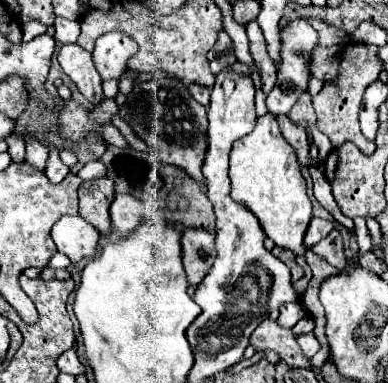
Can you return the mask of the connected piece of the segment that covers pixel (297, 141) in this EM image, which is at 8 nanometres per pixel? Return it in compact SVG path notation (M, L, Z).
M279 114L279 116L275 116L275 118L277 118L277 122L279 122L279 128L281 128L283 138L295 148L297 160L299 160L303 166L309 166L311 162L309 162L309 140L307 140L307 132L301 130L299 126L291 126L289 118L283 116L283 114Z

